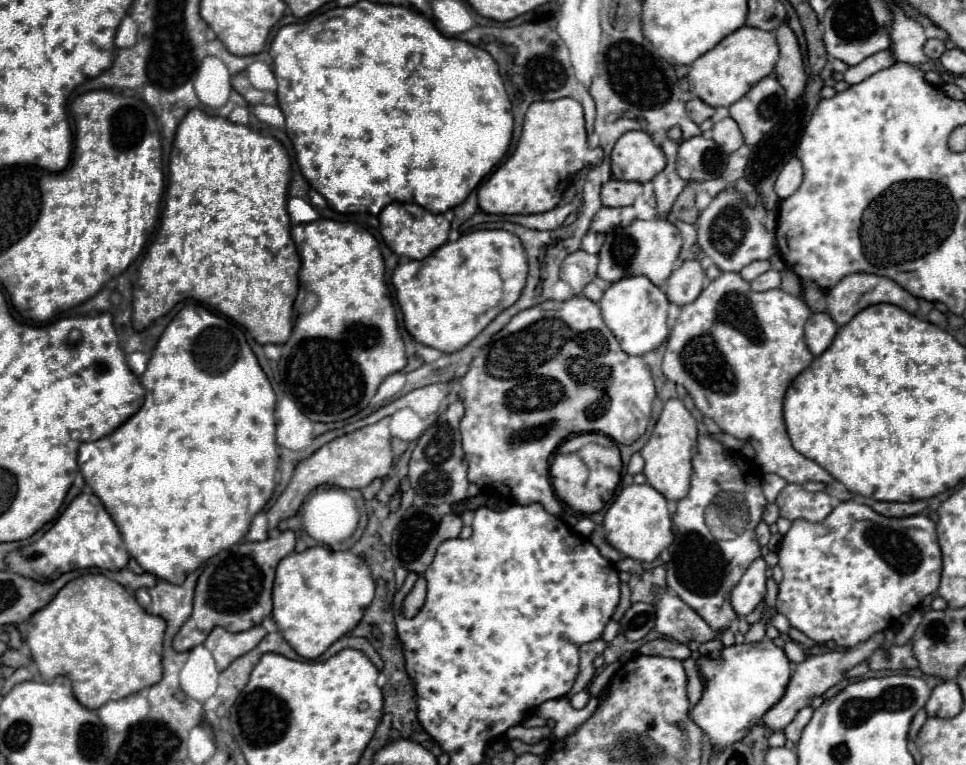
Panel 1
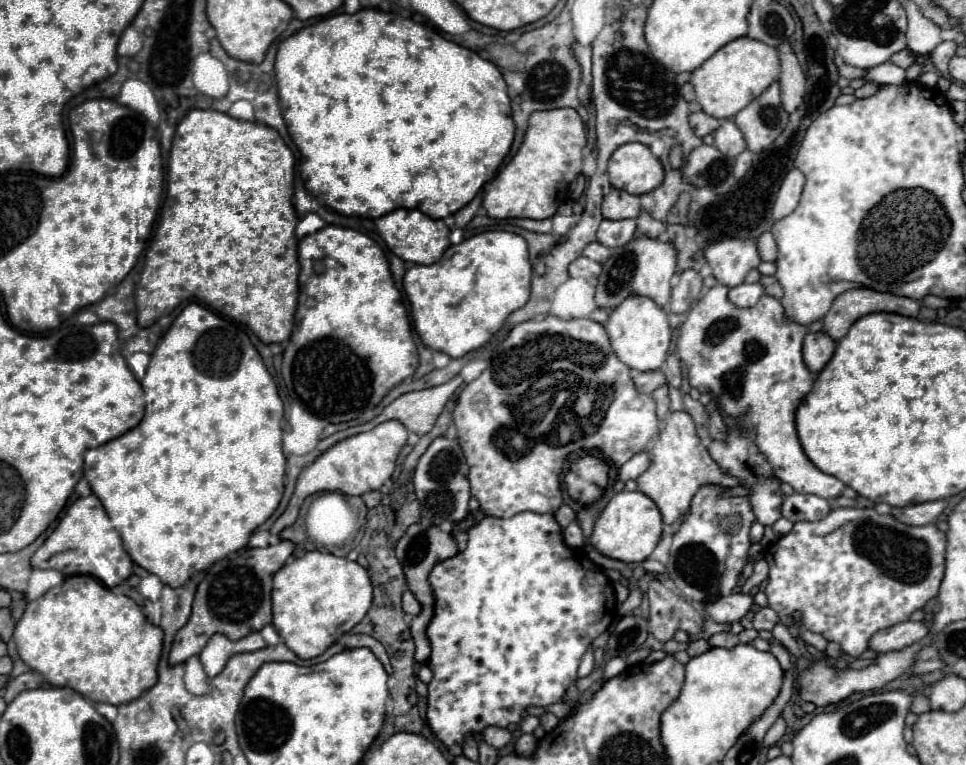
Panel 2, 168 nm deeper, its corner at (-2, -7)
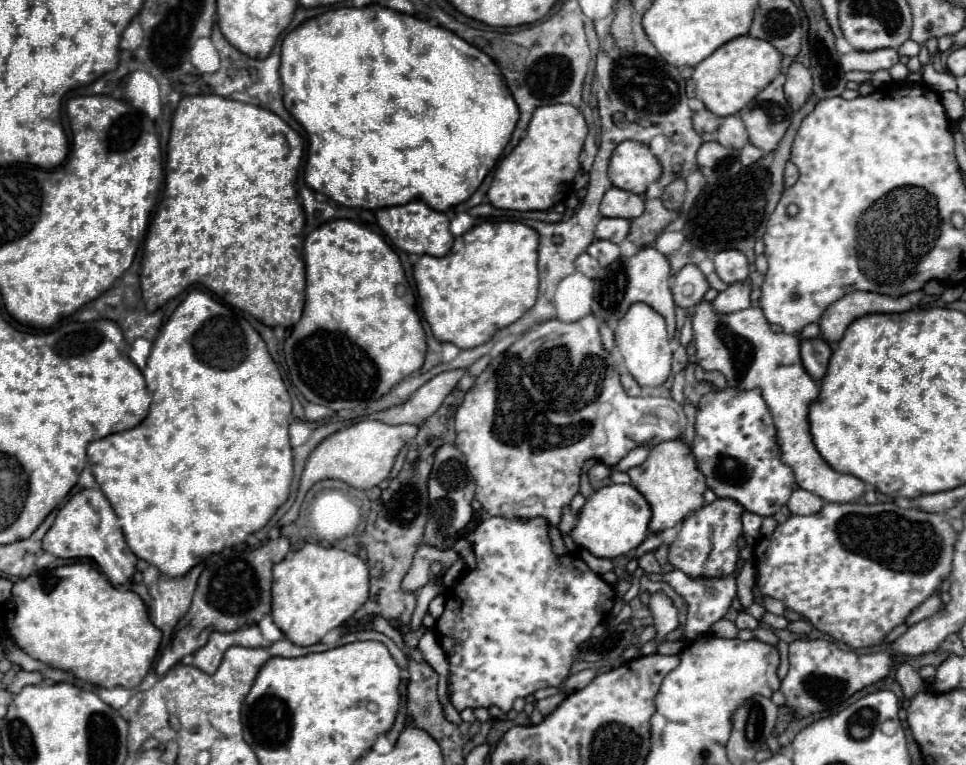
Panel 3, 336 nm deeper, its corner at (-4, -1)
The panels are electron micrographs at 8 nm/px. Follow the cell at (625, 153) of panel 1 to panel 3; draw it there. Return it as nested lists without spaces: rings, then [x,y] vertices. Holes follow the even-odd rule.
[[[622,141],[610,159],[608,177],[614,187],[642,195],[650,183],[658,181],[662,165],[652,155],[650,147],[638,141]]]

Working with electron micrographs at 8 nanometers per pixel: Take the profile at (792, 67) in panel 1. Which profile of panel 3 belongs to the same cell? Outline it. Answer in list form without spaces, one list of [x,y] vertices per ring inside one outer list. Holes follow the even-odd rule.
[[[794,61],[788,67],[786,83],[784,83],[786,99],[788,99],[788,103],[790,103],[790,107],[794,111],[798,111],[802,107],[802,101],[806,101],[806,97],[810,95],[810,89],[812,89],[812,75],[810,75],[810,71],[802,63]]]

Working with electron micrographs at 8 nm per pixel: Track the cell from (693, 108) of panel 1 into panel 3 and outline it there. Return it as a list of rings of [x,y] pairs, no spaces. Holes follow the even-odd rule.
[[[702,109],[702,111],[696,111],[694,113],[694,129],[698,133],[706,133],[706,131],[716,131],[718,125],[722,123],[722,119],[714,113],[710,113],[708,109]]]

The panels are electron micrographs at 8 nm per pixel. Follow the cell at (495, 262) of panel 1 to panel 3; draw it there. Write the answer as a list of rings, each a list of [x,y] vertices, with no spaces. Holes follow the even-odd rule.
[[[482,223],[468,233],[456,237],[452,249],[444,257],[422,255],[414,265],[414,281],[418,287],[422,317],[428,321],[434,339],[452,343],[460,349],[478,347],[492,335],[520,319],[538,295],[538,233],[524,223]]]

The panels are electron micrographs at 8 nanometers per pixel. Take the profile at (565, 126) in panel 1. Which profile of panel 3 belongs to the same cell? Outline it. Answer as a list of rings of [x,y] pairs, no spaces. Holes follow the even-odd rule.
[[[570,104],[538,107],[526,129],[526,137],[508,153],[496,167],[488,199],[498,209],[512,211],[546,211],[552,209],[566,187],[572,185],[574,175],[580,169],[580,151],[586,139],[584,115]]]

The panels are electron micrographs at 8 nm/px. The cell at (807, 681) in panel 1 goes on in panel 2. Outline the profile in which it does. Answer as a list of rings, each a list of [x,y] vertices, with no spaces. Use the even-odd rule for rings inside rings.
[[[904,621],[890,629],[878,631],[870,639],[870,649],[874,649],[876,653],[888,653],[894,649],[902,649],[906,645],[912,645],[924,639],[926,635],[928,635],[928,627],[924,625],[924,621]]]

